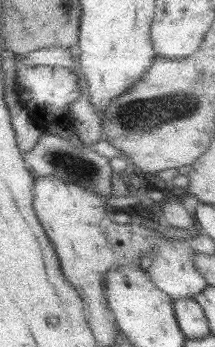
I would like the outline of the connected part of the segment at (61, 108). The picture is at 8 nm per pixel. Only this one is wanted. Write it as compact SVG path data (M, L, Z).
M23 58L16 63L16 95L27 109L28 117L32 123L42 131L52 129L52 125L72 127L72 117L69 116L69 105L80 97L78 78L72 70L62 66L28 65Z

